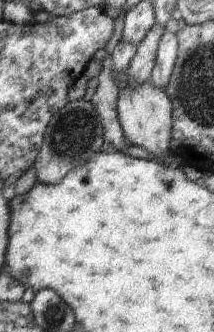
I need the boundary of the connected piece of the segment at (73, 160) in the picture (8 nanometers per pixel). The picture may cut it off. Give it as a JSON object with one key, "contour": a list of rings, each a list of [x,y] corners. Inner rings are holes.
{"contour":[[[78,99],[68,103],[49,121],[45,140],[33,164],[36,180],[44,185],[57,185],[68,172],[83,166],[95,153],[113,150],[104,139],[104,128],[97,109],[89,101]]]}

